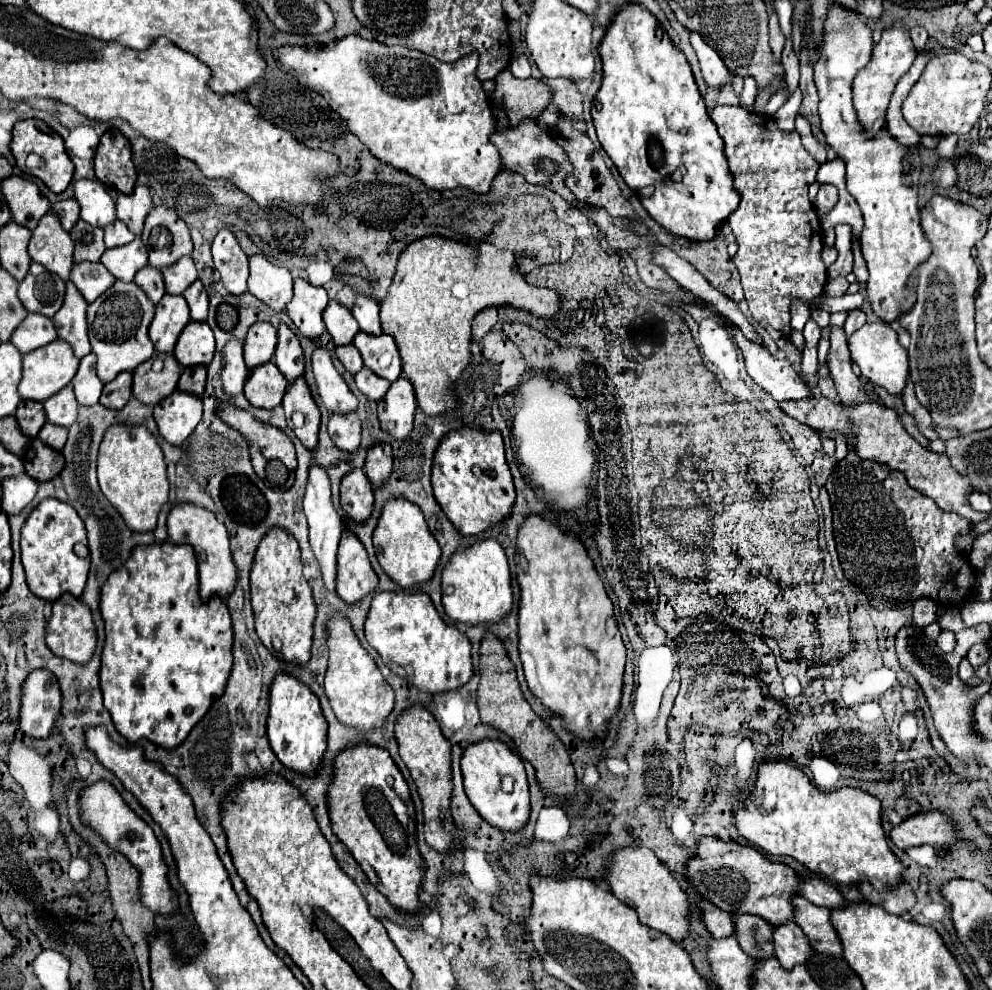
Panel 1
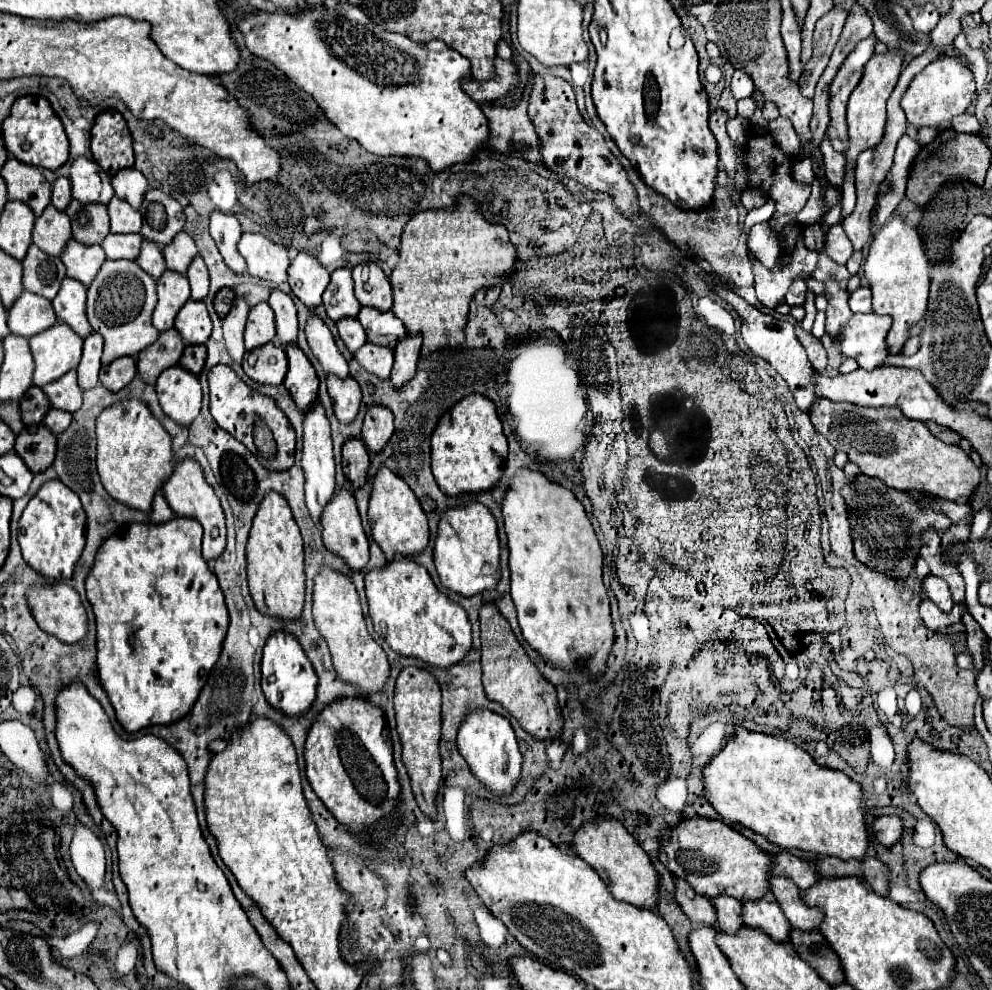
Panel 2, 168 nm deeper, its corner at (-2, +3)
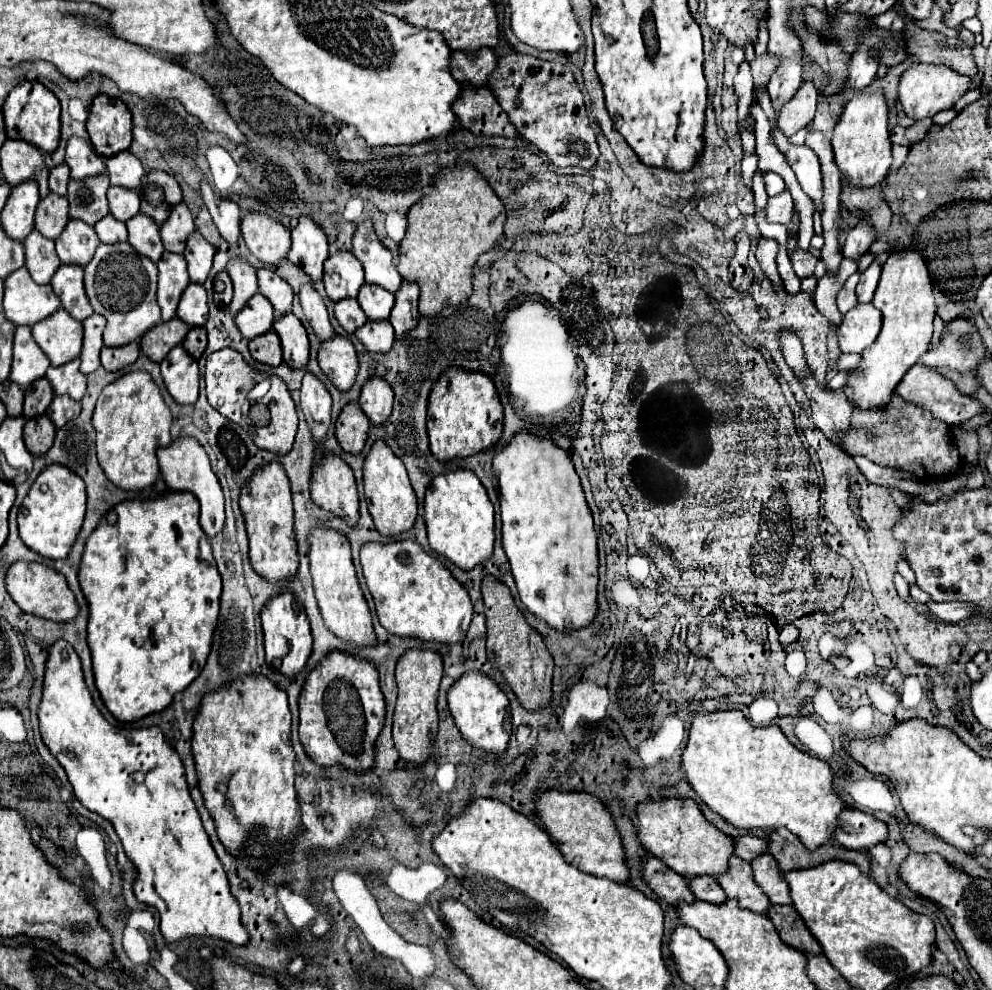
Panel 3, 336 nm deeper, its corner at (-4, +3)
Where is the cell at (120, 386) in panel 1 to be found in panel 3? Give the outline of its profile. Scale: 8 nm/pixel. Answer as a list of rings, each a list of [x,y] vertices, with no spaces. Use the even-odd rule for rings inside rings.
[[[127,343],[123,347],[103,347],[101,365],[107,371],[117,371],[139,357],[139,343]]]

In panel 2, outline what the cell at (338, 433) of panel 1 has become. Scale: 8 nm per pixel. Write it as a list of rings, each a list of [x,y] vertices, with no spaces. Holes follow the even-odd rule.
[[[335,375],[327,377],[327,389],[329,389],[329,397],[333,401],[333,409],[335,409],[335,417],[341,423],[353,423],[359,407],[361,407],[361,389],[357,385],[355,379],[337,379]]]

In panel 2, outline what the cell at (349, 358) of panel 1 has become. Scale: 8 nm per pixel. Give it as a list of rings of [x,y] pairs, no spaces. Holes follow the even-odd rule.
[[[341,319],[341,321],[337,321],[337,331],[339,331],[339,337],[343,339],[343,343],[347,345],[347,349],[351,353],[359,351],[359,347],[367,343],[365,331],[363,331],[363,327],[361,327],[361,323],[357,319]]]

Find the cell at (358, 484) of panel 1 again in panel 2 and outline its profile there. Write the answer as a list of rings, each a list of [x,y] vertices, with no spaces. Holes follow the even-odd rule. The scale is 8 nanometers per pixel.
[[[349,439],[343,445],[343,473],[347,483],[351,483],[353,489],[359,489],[367,481],[369,471],[369,451],[365,449],[363,441]]]

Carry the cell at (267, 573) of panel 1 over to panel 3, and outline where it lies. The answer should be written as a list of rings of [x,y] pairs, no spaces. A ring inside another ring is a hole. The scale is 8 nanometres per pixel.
[[[267,463],[257,467],[255,475],[249,483],[241,489],[239,507],[247,525],[249,535],[249,557],[253,569],[269,579],[269,581],[283,581],[297,573],[299,557],[297,557],[297,543],[293,531],[293,503],[291,503],[291,487],[287,473],[281,463]]]

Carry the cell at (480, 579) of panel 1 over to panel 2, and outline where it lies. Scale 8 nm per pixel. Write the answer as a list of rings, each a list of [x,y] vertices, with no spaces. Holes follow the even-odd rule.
[[[469,503],[465,507],[443,513],[439,523],[439,535],[435,541],[435,567],[441,585],[457,595],[471,597],[493,591],[501,579],[499,563],[499,537],[495,517],[481,503]]]

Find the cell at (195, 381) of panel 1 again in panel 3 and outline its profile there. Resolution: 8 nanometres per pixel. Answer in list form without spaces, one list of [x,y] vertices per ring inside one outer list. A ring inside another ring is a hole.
[[[191,327],[181,345],[183,345],[195,359],[199,359],[201,353],[205,351],[205,347],[207,347],[207,331],[205,331],[205,327]]]

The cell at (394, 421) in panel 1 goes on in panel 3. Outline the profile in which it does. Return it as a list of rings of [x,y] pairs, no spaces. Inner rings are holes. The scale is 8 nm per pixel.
[[[403,281],[399,291],[395,293],[395,307],[391,309],[389,323],[395,329],[395,335],[405,335],[409,329],[413,329],[419,321],[417,311],[417,299],[419,299],[419,287],[415,281]]]

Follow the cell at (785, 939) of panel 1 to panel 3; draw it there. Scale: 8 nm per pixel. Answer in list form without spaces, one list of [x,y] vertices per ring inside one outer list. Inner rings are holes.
[[[731,855],[729,869],[723,875],[715,877],[717,883],[723,887],[727,897],[735,897],[739,901],[739,907],[751,909],[757,913],[767,913],[771,907],[767,895],[761,891],[761,887],[753,879],[751,865],[737,855]]]

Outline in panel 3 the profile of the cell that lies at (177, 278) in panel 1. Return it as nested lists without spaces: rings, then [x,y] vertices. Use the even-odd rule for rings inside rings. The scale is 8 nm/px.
[[[181,201],[175,207],[171,207],[169,219],[161,225],[161,241],[165,245],[167,251],[173,253],[183,253],[185,251],[185,243],[189,233],[195,231],[193,225],[193,217],[189,207]]]

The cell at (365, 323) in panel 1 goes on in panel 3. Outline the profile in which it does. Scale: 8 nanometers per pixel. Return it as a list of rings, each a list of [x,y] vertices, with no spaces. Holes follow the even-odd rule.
[[[365,219],[355,227],[353,255],[363,263],[367,283],[381,285],[391,293],[399,289],[401,275],[393,263],[393,253],[377,237],[371,219]]]

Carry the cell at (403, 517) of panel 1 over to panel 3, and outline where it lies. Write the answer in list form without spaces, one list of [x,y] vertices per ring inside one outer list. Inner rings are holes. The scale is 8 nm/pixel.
[[[377,439],[373,443],[371,451],[365,457],[363,481],[365,481],[365,497],[369,503],[369,513],[375,521],[377,531],[383,537],[391,537],[391,535],[399,535],[403,531],[409,531],[415,523],[415,517],[417,517],[417,497],[411,489],[403,461],[381,439]]]

